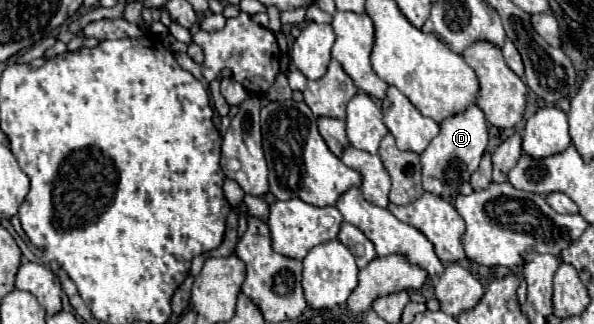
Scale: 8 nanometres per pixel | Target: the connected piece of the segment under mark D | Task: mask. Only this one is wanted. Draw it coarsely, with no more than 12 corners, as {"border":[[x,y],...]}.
{"border":[[480,107],[448,117],[420,155],[424,191],[456,197],[478,169]]}

